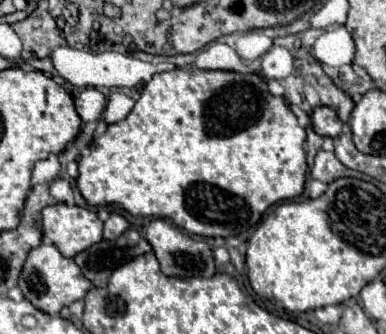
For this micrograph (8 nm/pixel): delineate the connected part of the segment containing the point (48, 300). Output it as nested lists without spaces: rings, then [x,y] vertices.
[[[42,243],[34,247],[24,263],[24,269],[18,279],[18,287],[22,295],[40,311],[48,315],[60,315],[60,309],[84,299],[84,295],[90,291],[92,283],[82,275],[80,267],[74,263],[74,259],[66,259],[60,255],[60,251],[52,243]]]

